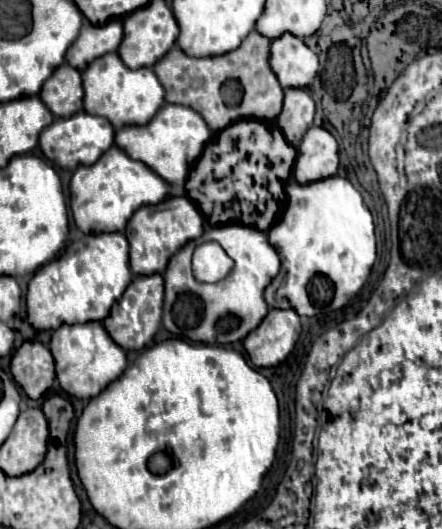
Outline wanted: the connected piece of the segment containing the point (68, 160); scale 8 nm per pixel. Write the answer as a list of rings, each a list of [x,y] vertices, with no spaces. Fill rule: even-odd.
[[[86,111],[74,113],[68,119],[56,119],[44,133],[40,133],[40,147],[42,153],[58,167],[64,169],[76,169],[80,165],[92,165],[98,161],[98,157],[110,149],[114,143],[114,127],[110,125],[108,119],[90,115]]]

